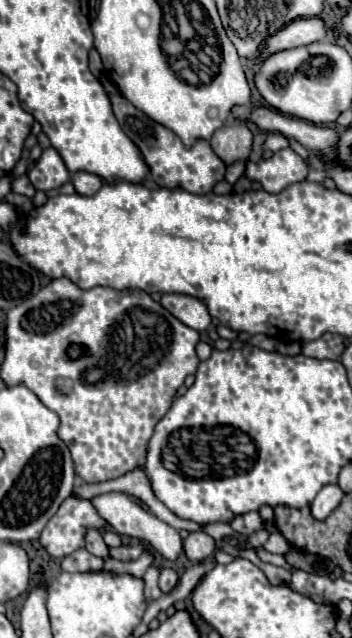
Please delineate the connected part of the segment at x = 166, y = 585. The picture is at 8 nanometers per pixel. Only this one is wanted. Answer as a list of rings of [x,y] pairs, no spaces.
[[[162,568],[162,574],[160,574],[160,590],[162,590],[162,594],[172,592],[176,588],[176,584],[178,584],[178,574],[174,570],[170,570],[170,568]]]

